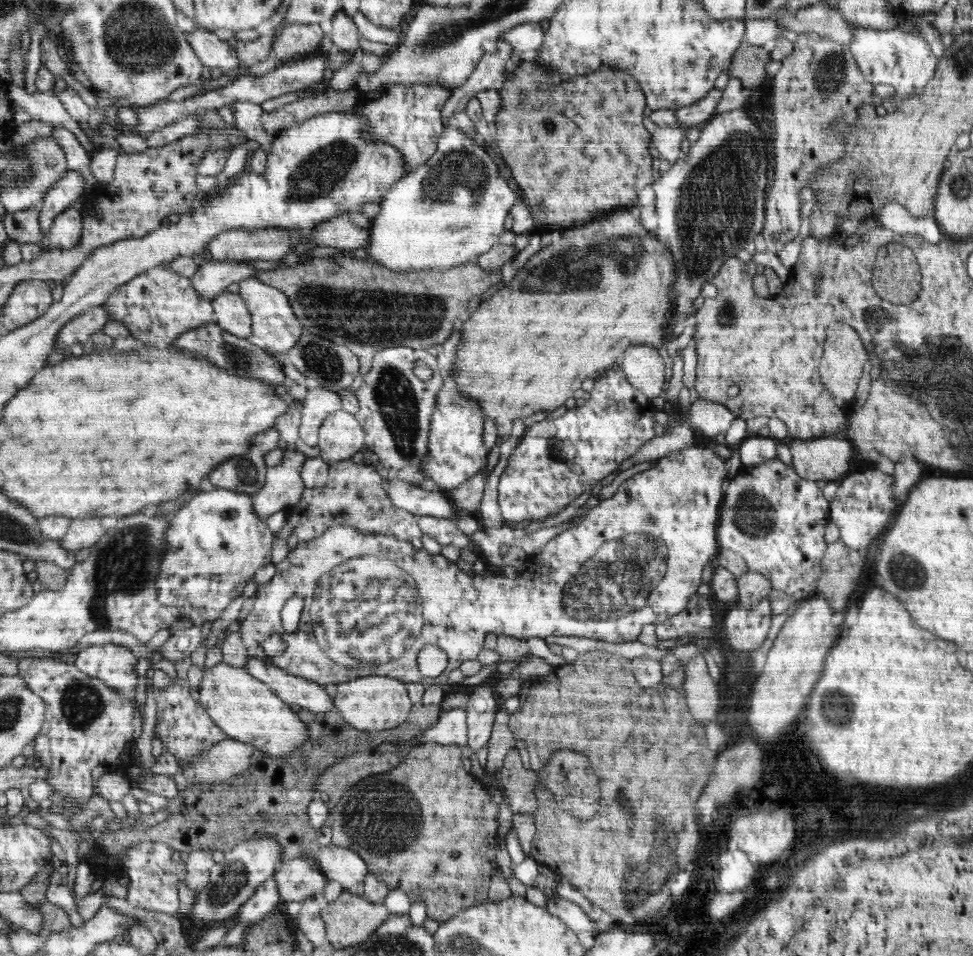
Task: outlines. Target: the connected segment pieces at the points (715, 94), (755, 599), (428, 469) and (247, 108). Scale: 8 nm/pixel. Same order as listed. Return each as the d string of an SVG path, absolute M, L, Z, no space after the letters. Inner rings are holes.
M714 87L710 92L707 92L705 98L697 101L691 106L684 106L675 111L678 121L683 125L681 129L688 129L710 121L717 115L716 108L722 99L722 89Z
M748 571L744 574L738 575L738 606L742 609L755 608L762 600L767 598L768 594L772 592L773 587L768 578L756 571Z
M453 375L444 379L444 386L436 396L436 408L430 418L428 456L422 460L424 478L434 481L437 490L450 492L486 467L488 449L482 443L483 422L478 403L473 398L464 398L459 394Z
M234 102L234 104L231 104L231 107L236 126L247 133L249 140L258 141L258 143L260 143L260 150L264 151L267 156L270 148L272 148L273 137L270 137L270 135L262 129L262 123L260 123L263 114L261 104Z

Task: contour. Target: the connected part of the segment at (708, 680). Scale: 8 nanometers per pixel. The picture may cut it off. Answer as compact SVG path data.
M696 655L685 664L683 684L685 701L692 719L700 726L708 726L719 716L721 708L718 684L710 676L704 657Z

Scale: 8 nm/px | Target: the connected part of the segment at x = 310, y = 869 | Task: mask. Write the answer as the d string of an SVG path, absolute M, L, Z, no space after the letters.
M294 857L278 865L274 874L278 881L281 902L302 902L310 896L322 894L327 879L321 872L316 858Z

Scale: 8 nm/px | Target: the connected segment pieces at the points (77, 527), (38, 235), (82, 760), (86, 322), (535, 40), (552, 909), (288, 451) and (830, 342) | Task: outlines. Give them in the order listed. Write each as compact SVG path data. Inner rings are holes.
M102 517L72 519L60 544L68 552L76 552L82 548L91 548L106 532L102 527Z
M24 210L8 212L4 219L4 226L10 241L16 241L18 244L36 244L43 248L43 252L53 248L48 236L41 230L38 224L38 212L34 210Z
M24 658L18 664L17 675L26 683L27 689L39 696L45 704L45 719L40 734L33 741L34 758L46 769L47 782L55 788L54 796L65 798L61 800L67 820L72 820L82 812L82 806L94 796L94 784L104 774L120 773L128 775L131 767L124 762L122 754L132 746L131 740L138 740L143 734L142 708L126 695L116 693L104 681L92 678L78 670L75 664L65 664L52 659Z
M102 305L90 308L84 314L70 320L66 326L62 326L54 340L54 346L63 349L64 352L67 346L85 343L94 332L102 331L104 324L109 321L108 309L104 309Z
M540 22L522 23L498 34L497 41L508 41L520 58L533 60L544 44L544 32Z
M554 894L547 900L547 912L562 919L562 922L566 923L566 926L570 927L576 933L582 930L588 930L597 936L604 932L598 931L600 928L599 922L593 922L591 918L575 903L571 900L565 899L558 894Z
M294 446L282 447L283 459L276 466L267 467L264 486L252 498L254 513L262 519L295 505L305 489L300 472L306 454Z
M832 321L826 330L826 340L823 346L824 354L818 368L821 382L825 389L836 398L850 401L856 396L856 388L862 378L862 368L869 360L869 354L861 341L860 335L849 324Z

